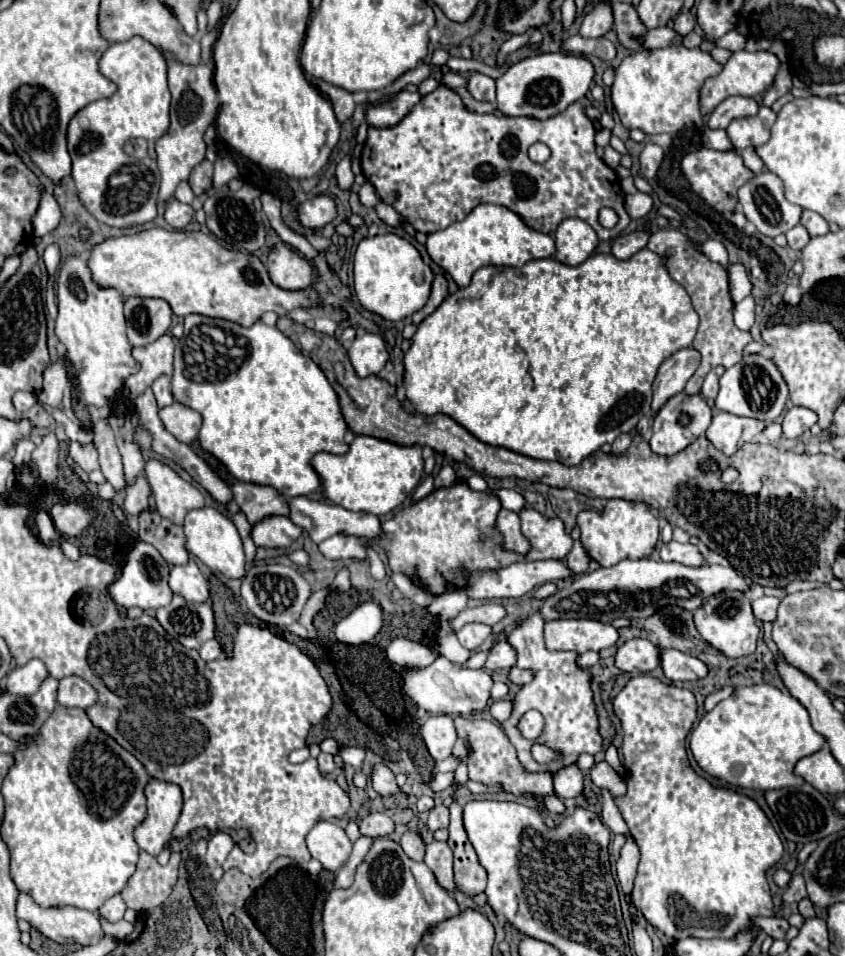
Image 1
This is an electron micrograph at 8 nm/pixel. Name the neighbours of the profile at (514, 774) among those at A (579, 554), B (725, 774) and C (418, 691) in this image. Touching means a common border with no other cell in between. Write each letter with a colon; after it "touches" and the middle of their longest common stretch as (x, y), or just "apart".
A: apart
B: apart
C: touches (463, 715)

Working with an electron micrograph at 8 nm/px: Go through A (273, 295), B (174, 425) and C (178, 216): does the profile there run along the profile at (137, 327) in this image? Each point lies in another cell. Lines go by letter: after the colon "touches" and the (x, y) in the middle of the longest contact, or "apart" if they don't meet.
A: touches (157, 298)
B: apart
C: apart

